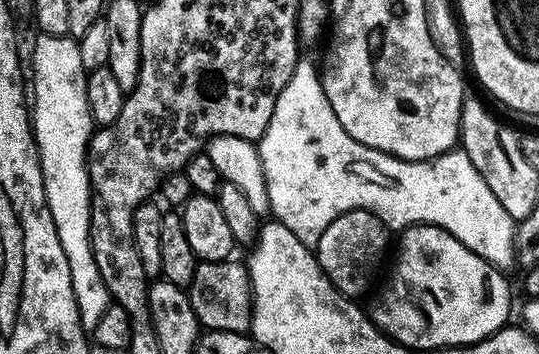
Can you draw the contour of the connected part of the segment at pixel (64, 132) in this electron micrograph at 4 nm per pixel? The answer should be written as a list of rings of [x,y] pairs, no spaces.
[[[38,34],[33,43],[33,87],[31,83],[31,122],[33,140],[37,143],[37,156],[43,173],[43,189],[47,205],[51,209],[51,221],[55,221],[55,233],[59,233],[59,245],[67,253],[67,269],[71,269],[71,289],[75,293],[75,305],[79,309],[81,326],[93,332],[99,325],[99,317],[107,313],[110,305],[109,290],[95,265],[95,257],[89,240],[89,139],[95,124],[87,105],[87,72],[83,57],[79,57],[79,42],[69,35]]]

